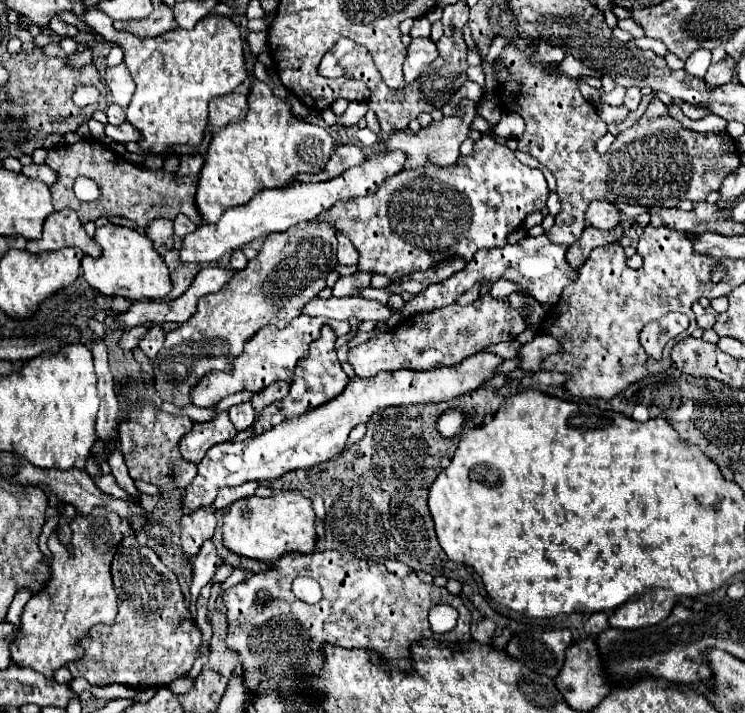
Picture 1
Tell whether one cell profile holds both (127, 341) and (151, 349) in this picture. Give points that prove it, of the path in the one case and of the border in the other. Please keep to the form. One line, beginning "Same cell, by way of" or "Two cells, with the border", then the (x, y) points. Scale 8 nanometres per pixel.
Two cells, with the border (138, 346), (140, 340), (147, 334), (146, 324)

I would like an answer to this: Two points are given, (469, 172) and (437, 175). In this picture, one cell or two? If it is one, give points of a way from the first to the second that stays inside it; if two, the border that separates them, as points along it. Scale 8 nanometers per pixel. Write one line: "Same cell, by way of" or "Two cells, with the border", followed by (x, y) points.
Same cell, by way of (453, 171)

